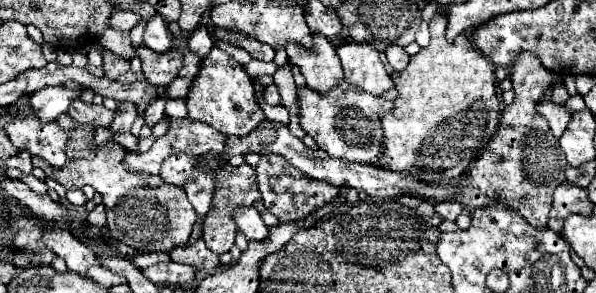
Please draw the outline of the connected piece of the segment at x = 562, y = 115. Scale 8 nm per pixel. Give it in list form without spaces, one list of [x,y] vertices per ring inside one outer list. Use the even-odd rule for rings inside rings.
[[[541,100],[537,106],[539,114],[543,114],[551,126],[551,132],[555,138],[561,138],[565,126],[569,124],[569,110],[563,104],[555,104],[553,100]]]

